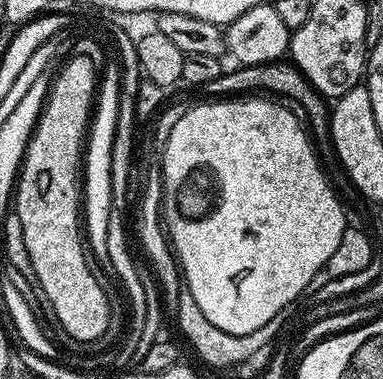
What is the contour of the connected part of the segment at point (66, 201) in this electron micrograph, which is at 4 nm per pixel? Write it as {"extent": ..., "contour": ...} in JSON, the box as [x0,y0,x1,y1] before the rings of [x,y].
{"extent":[16,55,112,342],"contour":[[[78,55],[66,60],[58,76],[53,76],[38,126],[26,149],[16,184],[16,212],[23,226],[24,246],[38,278],[37,290],[46,294],[58,318],[57,326],[78,342],[92,342],[108,329],[112,312],[110,295],[97,281],[95,268],[90,268],[84,235],[78,232],[80,156],[96,103],[96,63]]]}

